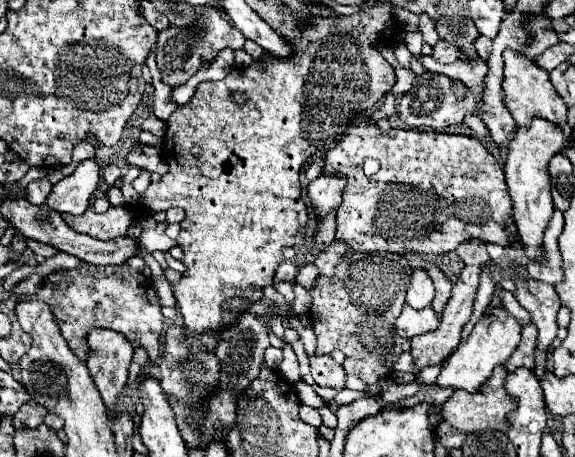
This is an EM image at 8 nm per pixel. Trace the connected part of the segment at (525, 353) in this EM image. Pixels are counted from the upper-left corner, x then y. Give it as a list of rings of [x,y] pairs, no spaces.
[[[533,322],[521,326],[521,342],[519,342],[517,350],[511,354],[511,358],[505,364],[507,372],[511,372],[511,370],[515,370],[519,366],[533,368],[533,360],[535,360],[535,356],[533,356],[533,352],[535,352],[535,334],[537,334],[537,330],[535,330]]]

